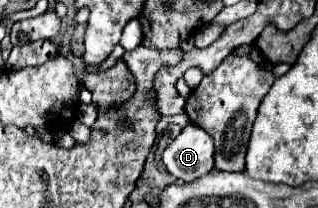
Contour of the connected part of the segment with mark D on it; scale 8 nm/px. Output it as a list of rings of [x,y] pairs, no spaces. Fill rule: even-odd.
[[[187,124],[183,132],[165,148],[163,164],[169,174],[183,182],[195,182],[213,170],[213,140],[195,124]]]

